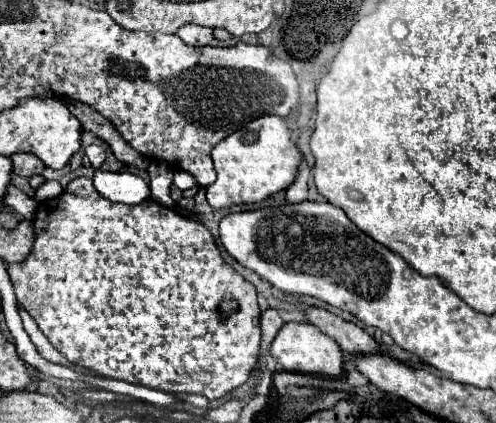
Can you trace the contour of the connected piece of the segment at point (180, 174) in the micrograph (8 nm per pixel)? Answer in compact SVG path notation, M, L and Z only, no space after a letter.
M178 170L174 174L174 186L178 186L180 190L188 190L188 188L194 188L198 182L196 178L190 174L190 172L184 172L184 170Z

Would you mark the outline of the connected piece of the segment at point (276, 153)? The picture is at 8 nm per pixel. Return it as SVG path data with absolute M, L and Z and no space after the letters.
M260 116L226 140L222 140L212 150L212 160L216 168L216 182L206 188L206 200L212 208L228 208L232 204L260 202L284 188L288 188L298 172L302 154L292 140L286 118L280 116Z

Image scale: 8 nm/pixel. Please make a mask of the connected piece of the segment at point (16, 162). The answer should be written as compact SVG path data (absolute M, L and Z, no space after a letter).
M12 154L10 156L12 160L12 168L14 168L14 174L18 176L34 176L34 174L42 174L44 172L44 164L40 158L36 158L34 154Z

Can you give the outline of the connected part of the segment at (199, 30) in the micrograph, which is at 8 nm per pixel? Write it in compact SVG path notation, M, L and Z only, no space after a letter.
M186 24L180 26L182 30L178 30L178 36L186 42L186 44L210 44L212 42L212 28L206 28L202 24Z

